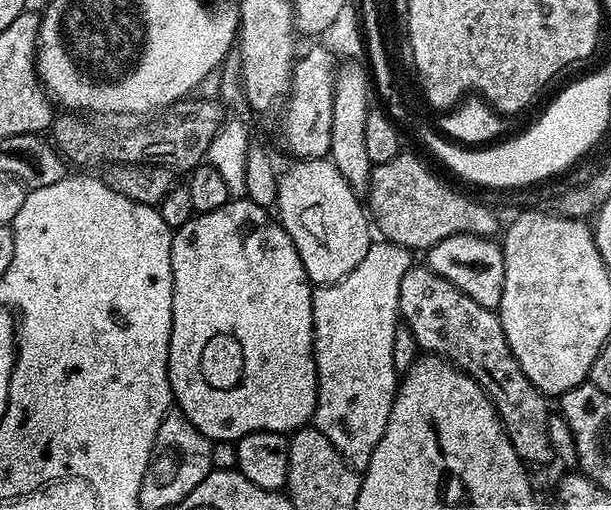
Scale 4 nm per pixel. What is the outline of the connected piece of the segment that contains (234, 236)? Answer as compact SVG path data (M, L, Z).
M229 199L225 205L218 207L218 211L206 211L205 213L197 213L192 216L189 221L182 223L182 227L175 229L172 235L172 246L170 247L170 267L172 268L172 330L170 331L170 343L168 344L168 378L170 379L170 387L172 388L172 396L174 405L179 412L186 415L186 419L190 419L190 423L194 423L194 427L198 427L198 431L203 437L215 443L217 441L239 441L240 438L250 435L254 431L274 431L275 433L283 433L291 435L297 429L307 426L309 422L316 416L316 400L318 399L318 375L316 374L316 360L312 354L312 344L314 343L314 315L312 314L312 291L314 285L308 280L306 267L302 265L302 259L299 258L298 251L290 239L290 235L280 224L279 220L270 212L267 213L262 206L256 201L248 201L249 199Z

